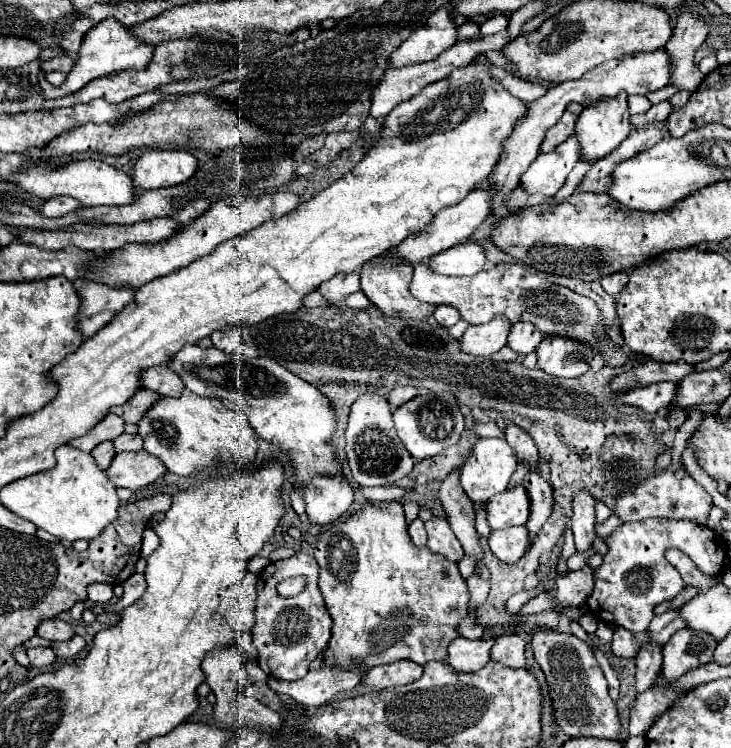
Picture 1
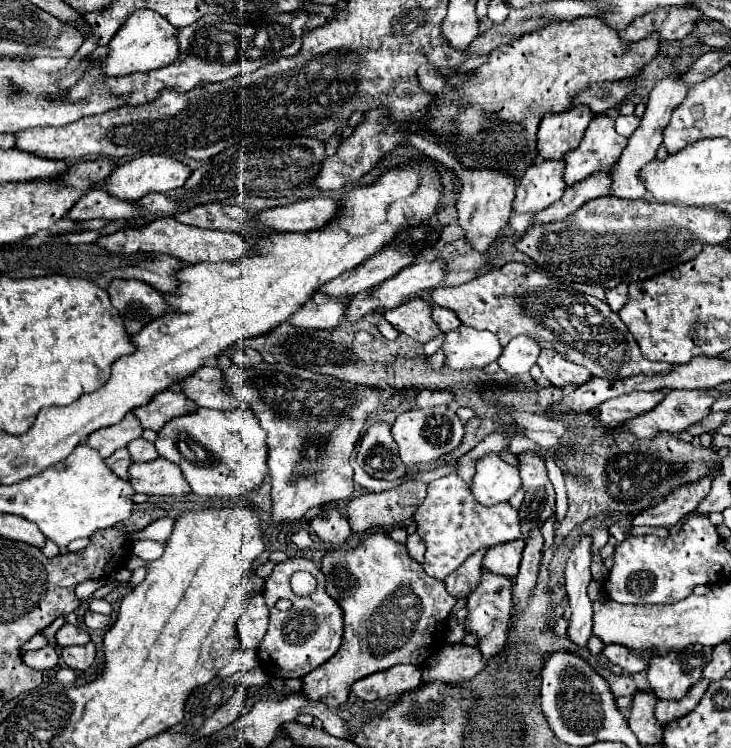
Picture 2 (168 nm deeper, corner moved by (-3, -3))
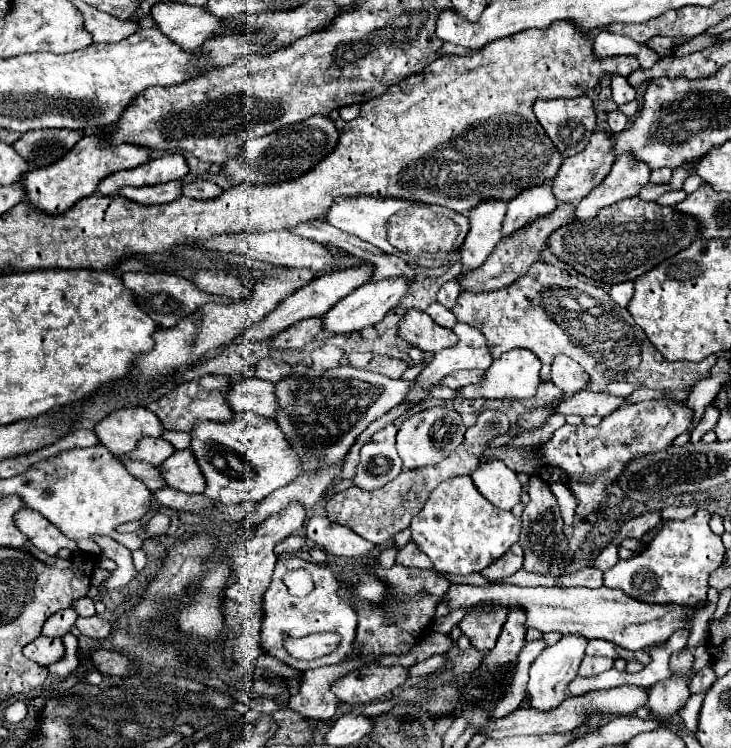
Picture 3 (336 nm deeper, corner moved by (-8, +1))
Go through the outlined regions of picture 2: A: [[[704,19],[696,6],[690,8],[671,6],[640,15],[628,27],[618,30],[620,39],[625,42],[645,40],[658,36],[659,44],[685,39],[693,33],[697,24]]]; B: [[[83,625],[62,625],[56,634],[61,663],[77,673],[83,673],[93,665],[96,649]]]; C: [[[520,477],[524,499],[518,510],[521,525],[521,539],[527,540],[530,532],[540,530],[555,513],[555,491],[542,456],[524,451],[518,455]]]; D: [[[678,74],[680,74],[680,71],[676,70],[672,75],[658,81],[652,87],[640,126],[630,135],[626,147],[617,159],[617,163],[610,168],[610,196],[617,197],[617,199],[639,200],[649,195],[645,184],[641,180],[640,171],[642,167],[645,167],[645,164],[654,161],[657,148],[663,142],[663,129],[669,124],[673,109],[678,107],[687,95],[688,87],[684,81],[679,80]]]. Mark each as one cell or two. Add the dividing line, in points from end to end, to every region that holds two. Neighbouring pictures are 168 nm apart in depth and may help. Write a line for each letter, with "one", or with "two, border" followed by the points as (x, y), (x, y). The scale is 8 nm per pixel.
A: one
B: two, border (91, 642), (63, 646), (59, 649)
C: one
D: one

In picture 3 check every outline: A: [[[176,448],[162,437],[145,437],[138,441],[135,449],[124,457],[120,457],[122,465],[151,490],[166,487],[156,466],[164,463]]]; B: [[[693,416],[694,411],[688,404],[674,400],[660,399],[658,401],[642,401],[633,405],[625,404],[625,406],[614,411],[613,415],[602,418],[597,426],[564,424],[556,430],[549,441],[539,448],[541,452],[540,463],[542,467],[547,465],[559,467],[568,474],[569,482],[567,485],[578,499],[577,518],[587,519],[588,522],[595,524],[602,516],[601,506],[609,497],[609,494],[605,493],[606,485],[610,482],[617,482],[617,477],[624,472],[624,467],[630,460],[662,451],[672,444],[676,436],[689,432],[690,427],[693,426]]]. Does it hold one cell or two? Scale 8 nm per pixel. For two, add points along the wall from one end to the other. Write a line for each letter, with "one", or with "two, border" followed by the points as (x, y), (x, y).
A: two, border (124, 457), (143, 460), (155, 466)
B: one

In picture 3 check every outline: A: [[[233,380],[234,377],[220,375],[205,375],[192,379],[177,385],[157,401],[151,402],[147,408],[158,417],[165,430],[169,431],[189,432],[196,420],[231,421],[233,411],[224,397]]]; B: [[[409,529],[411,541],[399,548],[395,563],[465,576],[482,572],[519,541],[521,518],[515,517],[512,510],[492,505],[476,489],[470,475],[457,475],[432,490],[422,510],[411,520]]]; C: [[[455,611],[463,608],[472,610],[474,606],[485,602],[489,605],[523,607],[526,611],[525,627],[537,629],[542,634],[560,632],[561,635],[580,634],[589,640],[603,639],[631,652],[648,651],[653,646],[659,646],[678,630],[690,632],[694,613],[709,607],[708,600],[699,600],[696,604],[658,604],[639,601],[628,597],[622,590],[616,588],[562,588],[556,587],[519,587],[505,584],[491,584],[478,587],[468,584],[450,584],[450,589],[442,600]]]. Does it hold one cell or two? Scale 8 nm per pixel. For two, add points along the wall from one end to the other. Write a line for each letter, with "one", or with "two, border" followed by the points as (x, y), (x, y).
A: one
B: two, border (411, 541), (415, 542), (428, 557), (433, 568)
C: one

